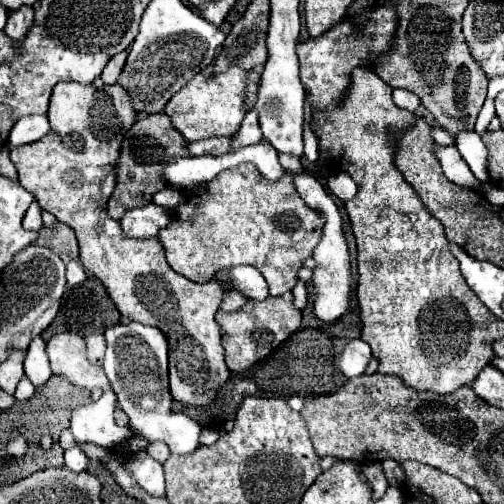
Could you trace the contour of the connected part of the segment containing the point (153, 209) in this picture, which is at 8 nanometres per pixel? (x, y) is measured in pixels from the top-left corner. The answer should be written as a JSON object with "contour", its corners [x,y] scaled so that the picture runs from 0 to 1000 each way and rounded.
{"contour":[[[292,405],[280,413],[256,417],[240,433],[240,452],[252,472],[312,472],[323,452],[335,448],[339,421],[312,405]]]}

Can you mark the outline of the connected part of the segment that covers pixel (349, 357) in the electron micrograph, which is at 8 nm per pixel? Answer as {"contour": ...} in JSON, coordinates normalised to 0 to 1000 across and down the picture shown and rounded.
{"contour":[[[696,675],[688,683],[688,690],[681,694],[677,702],[677,718],[673,718],[673,734],[688,746],[688,750],[700,750],[700,746],[716,746],[728,730],[736,714],[736,690],[728,679],[720,675]]]}

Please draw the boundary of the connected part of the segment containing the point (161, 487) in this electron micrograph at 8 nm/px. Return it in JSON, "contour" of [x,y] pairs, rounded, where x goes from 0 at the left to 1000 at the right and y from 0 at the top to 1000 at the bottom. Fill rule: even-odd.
{"contour":[[[280,895],[256,909],[252,933],[260,937],[264,952],[304,984],[327,984],[327,952],[323,952],[323,925],[304,913],[288,895]]]}

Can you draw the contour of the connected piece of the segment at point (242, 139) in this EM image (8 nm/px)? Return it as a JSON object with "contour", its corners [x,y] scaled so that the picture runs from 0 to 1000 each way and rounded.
{"contour":[[[494,218],[478,242],[478,254],[470,258],[470,266],[458,270],[458,302],[482,294],[482,290],[498,290],[498,286],[510,286],[522,278],[522,266],[518,266],[518,254],[514,254],[514,242],[510,242],[510,222],[506,218]]]}

